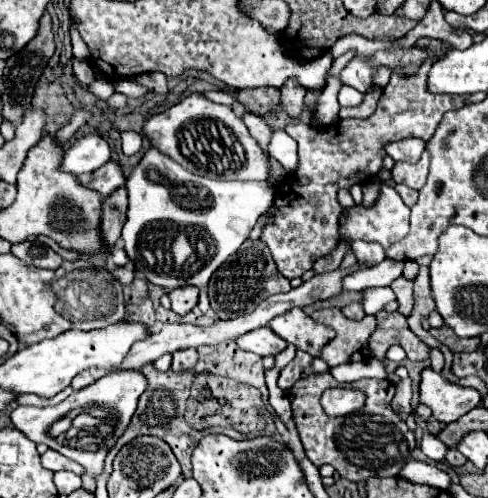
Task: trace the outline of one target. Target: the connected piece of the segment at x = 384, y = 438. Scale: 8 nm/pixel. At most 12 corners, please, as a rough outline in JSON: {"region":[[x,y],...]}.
{"region":[[331,374],[287,394],[309,460],[351,482],[399,476],[415,436],[395,386],[363,378],[355,418],[329,418]]}

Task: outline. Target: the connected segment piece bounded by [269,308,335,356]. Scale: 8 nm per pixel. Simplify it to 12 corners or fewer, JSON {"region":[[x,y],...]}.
{"region":[[301,308],[275,316],[269,326],[311,356],[335,336]]}

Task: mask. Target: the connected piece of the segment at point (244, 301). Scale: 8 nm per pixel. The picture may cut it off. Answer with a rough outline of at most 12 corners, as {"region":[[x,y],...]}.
{"region":[[247,240],[209,280],[221,320],[291,290],[259,240]]}

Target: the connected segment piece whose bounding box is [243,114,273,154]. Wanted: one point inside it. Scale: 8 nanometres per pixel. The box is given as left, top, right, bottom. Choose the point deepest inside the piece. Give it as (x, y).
(260, 130)

